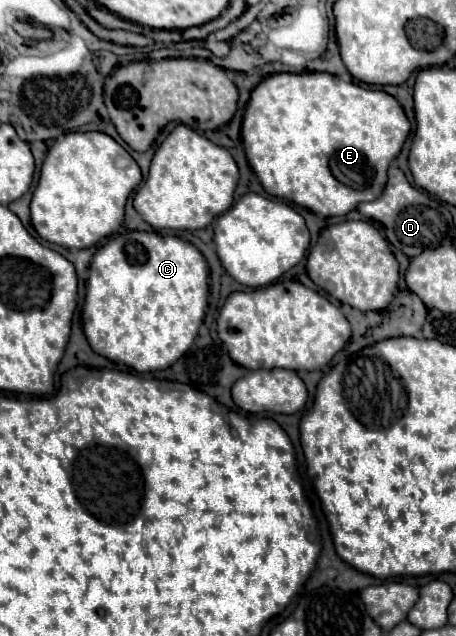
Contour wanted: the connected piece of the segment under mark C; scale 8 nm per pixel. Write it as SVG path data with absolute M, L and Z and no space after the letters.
M125 232L125 234L111 238L105 246L101 246L95 252L95 256L91 260L91 276L87 282L87 294L85 294L85 306L83 306L83 332L87 336L89 346L93 348L93 352L101 354L103 358L113 360L113 362L123 362L137 372L155 372L155 370L169 368L189 350L189 346L193 344L197 330L203 322L205 308L207 308L207 292L209 292L207 278L209 278L209 268L207 268L203 254L193 244L189 244L177 236L161 236L157 232Z

